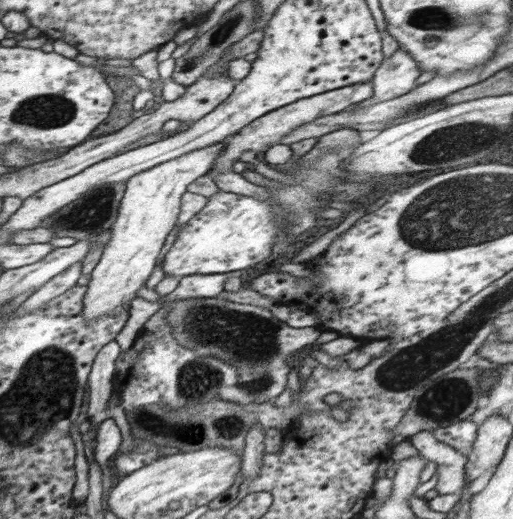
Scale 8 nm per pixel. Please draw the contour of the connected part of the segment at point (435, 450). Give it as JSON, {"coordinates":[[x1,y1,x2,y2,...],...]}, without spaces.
{"coordinates":[[431,430,421,431,408,439,427,462,437,465,439,477,434,491,440,495,461,493,468,479,465,474,468,456,435,439]]}

